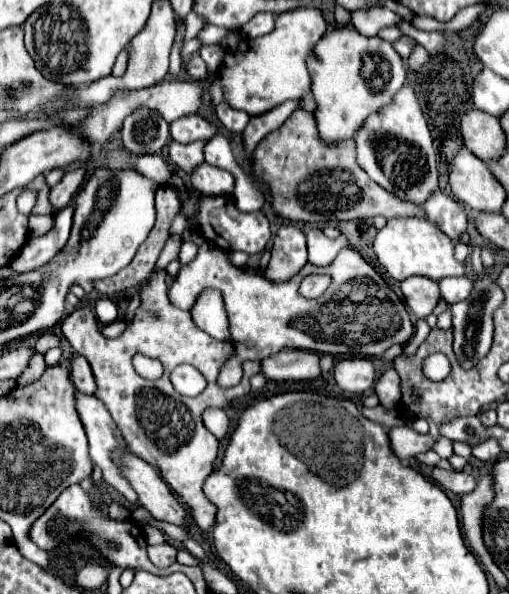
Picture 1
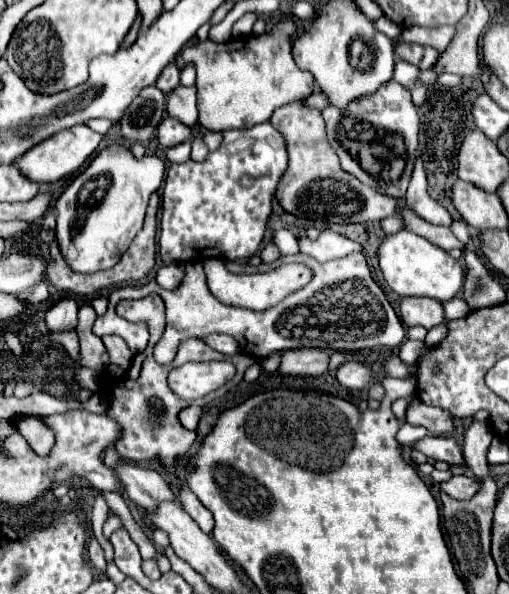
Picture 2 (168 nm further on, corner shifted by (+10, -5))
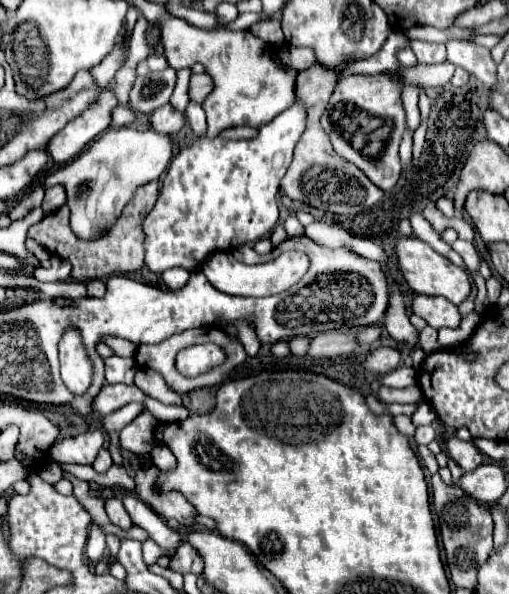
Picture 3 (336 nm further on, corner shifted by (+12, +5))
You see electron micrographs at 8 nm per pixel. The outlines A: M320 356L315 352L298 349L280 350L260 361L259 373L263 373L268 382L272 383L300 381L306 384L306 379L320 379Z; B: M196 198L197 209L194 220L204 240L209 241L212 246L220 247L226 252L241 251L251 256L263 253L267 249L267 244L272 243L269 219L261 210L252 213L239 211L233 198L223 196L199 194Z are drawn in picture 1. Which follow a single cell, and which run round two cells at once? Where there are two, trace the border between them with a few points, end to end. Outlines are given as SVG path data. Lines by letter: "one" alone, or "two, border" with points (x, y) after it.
A: one
B: one

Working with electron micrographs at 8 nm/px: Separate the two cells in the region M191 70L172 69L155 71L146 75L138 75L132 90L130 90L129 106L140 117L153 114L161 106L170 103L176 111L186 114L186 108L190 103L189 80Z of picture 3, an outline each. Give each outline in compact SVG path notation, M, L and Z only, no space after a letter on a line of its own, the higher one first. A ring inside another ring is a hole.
M169 67L167 70L138 75L129 92L131 110L140 117L144 117L142 114L148 117L154 110L167 105L176 85L176 72L177 69Z
M189 68L177 69L176 85L174 85L174 90L169 100L173 108L183 115L186 114L188 103L191 102L188 94L190 75L191 70Z

